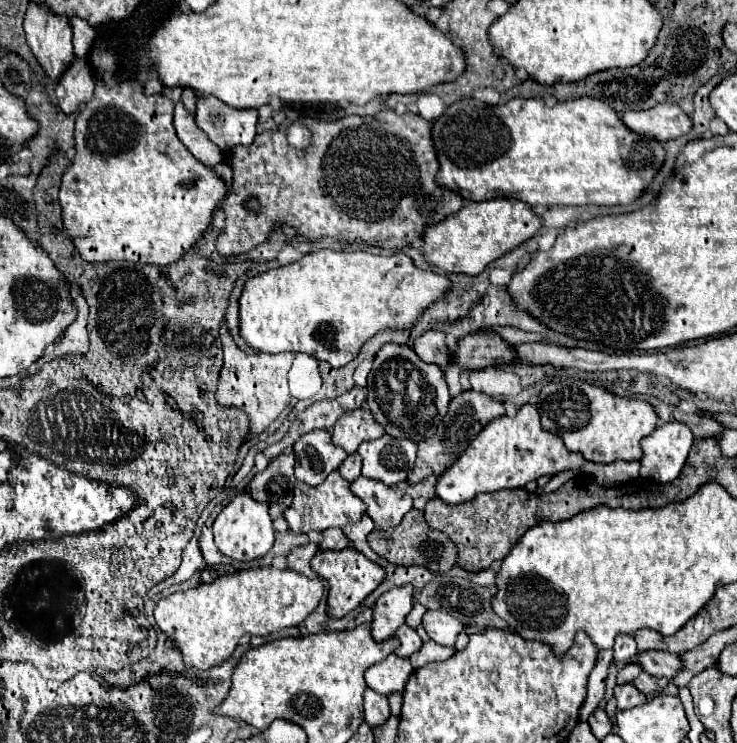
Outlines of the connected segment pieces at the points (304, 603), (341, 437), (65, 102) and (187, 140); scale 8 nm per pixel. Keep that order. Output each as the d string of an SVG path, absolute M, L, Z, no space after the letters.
M256 567L238 571L234 575L218 577L214 583L200 583L194 589L172 593L164 599L160 599L154 607L154 619L158 629L174 641L176 649L184 657L184 665L190 669L210 669L214 665L222 665L236 649L238 641L244 635L268 635L278 629L294 627L302 623L318 605L322 597L322 583L318 579L310 581L304 575L292 571L292 569L274 569L274 567Z
M366 409L348 411L338 419L332 429L332 443L342 447L346 453L354 453L360 443L374 441L384 435L382 425Z
M76 59L64 77L56 83L58 107L64 115L78 111L78 105L84 105L94 93L94 73L86 59Z
M178 103L174 111L174 127L178 139L200 163L204 163L206 167L216 167L222 161L222 151L206 139L206 135L196 127L192 115L184 109L182 103Z

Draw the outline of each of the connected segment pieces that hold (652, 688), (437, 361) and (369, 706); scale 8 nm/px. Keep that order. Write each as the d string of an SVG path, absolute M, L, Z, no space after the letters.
M642 671L636 679L634 679L634 687L638 687L644 695L654 695L660 691L660 683L654 675L646 675L646 671Z
M426 331L418 339L412 339L412 349L426 363L440 367L450 363L450 349L446 347L446 335L442 335L442 331Z
M366 689L364 693L364 719L370 727L378 727L378 723L386 723L390 717L388 699L384 695L378 695L372 689Z

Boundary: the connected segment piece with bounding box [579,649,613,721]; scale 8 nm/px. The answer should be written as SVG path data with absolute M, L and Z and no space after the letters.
M600 651L596 665L592 669L588 678L588 697L586 703L580 709L579 720L587 721L588 717L594 712L598 703L604 699L606 691L606 677L608 677L608 665L612 663L613 651Z

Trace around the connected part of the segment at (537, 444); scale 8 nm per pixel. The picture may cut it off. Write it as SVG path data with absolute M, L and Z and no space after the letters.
M522 405L514 419L498 417L490 421L480 435L470 443L464 455L440 475L436 493L446 503L466 503L478 493L492 493L500 489L522 489L526 483L542 475L556 475L564 469L578 469L582 455L572 453L562 443L562 437L546 431L534 405Z

